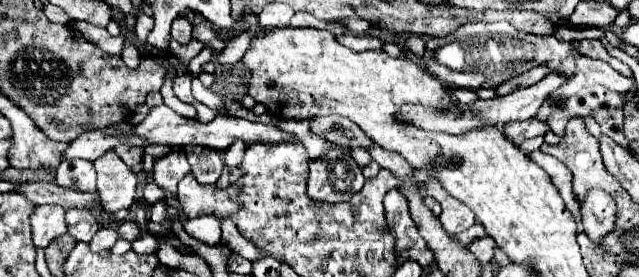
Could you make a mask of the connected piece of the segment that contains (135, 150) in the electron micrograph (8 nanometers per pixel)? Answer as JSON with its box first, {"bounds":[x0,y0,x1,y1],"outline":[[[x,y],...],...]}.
{"bounds":[113,145,143,167],"outline":[[[119,145],[119,147],[115,147],[113,151],[121,157],[121,161],[123,161],[127,167],[133,167],[133,165],[141,163],[141,159],[143,159],[143,149],[139,149],[139,147]]]}

